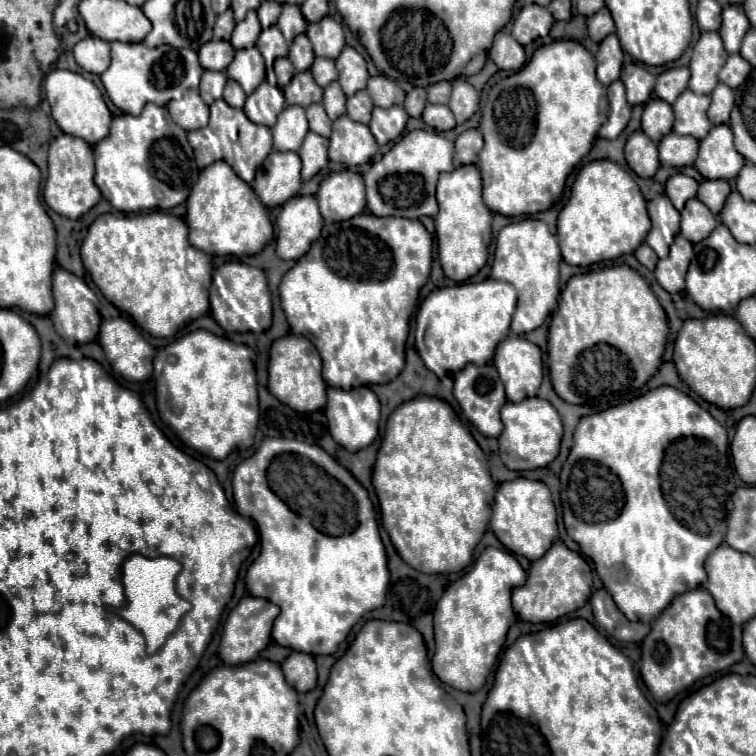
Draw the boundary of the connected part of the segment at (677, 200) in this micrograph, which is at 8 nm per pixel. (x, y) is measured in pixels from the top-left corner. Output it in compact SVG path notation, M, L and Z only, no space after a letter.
M676 173L666 181L666 195L670 197L672 205L678 211L682 211L682 207L688 199L696 197L696 191L698 191L698 183L684 173Z

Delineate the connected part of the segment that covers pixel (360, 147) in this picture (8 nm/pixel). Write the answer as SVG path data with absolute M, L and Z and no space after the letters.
M342 115L334 121L328 149L330 161L356 167L368 163L376 151L378 143L364 123L352 121L348 115Z

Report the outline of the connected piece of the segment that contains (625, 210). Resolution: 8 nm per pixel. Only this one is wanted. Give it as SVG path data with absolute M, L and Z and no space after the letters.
M602 159L584 165L570 189L570 199L558 215L558 241L568 265L592 265L634 253L650 231L646 199L634 177L618 163Z

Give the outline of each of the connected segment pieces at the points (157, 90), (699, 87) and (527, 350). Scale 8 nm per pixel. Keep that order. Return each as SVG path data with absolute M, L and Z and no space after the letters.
M112 43L112 63L100 75L110 101L130 115L140 115L146 103L166 105L170 99L182 97L180 81L190 71L190 89L198 87L202 67L192 49L176 49L172 45L158 45L148 49L144 43Z
M716 31L702 33L694 45L690 59L690 83L688 87L694 93L712 93L718 83L718 71L722 69L728 53Z
M506 337L496 347L494 365L506 387L508 401L534 397L542 383L542 351L524 337Z

